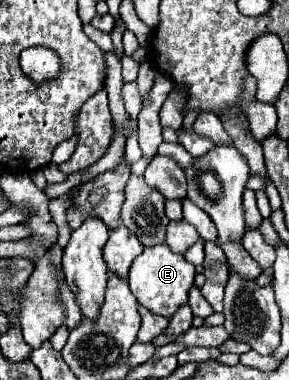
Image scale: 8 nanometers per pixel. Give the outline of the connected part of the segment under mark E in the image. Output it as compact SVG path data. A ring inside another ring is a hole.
M158 244L144 248L144 252L132 262L128 284L132 294L144 308L148 308L154 314L172 318L172 314L180 306L188 304L188 290L194 284L194 276L194 266L182 254L174 254L168 244Z

